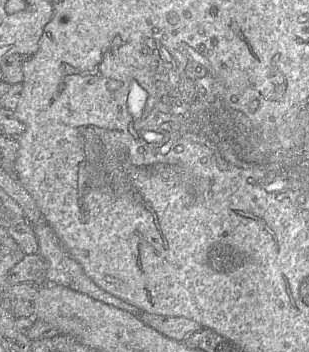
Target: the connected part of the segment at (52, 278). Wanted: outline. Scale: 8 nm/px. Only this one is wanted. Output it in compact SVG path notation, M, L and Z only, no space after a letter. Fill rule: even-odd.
M44 222L33 224L40 254L47 263L46 281L84 293L95 300L125 310L135 316L142 311L98 287L83 271L81 265L64 250L52 228Z

